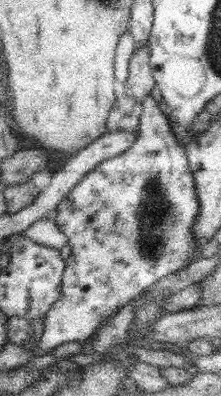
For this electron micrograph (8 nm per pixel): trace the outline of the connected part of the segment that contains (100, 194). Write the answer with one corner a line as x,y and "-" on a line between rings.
151,95
147,96
142,102
143,114
140,117
140,124
137,139
133,145
127,148
123,153
115,157
99,162
89,173
83,176
83,179
69,191
69,193
61,199
54,213
51,215
58,228
67,236
68,244
71,246
71,255
66,260
66,268
63,270
62,278
60,279
60,298
52,303
47,315
44,317
44,331
41,340
37,343
32,351
32,357
51,354
53,349
59,347
67,341
86,341
98,329
100,325
116,314
122,307
125,307
129,301
135,299
139,293
145,291
147,287
151,287
157,280
169,274
179,271
186,263
190,261
193,254
193,248
197,248
197,238
194,236
193,226
195,225
199,213
199,200
196,194
195,180
192,176
189,160
185,148
179,143
179,140
174,136
168,117
166,117
159,104
157,104

